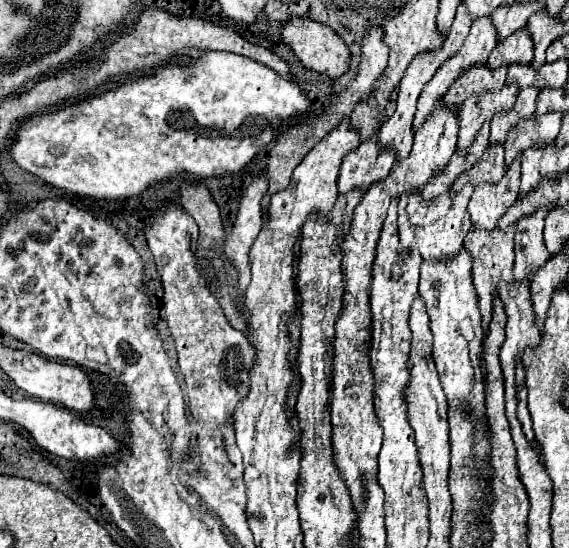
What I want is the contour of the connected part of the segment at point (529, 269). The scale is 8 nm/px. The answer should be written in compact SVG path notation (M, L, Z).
M540 209L540 213L532 213L532 217L522 217L518 221L514 237L514 279L518 283L522 283L526 275L534 275L536 269L550 259L542 241L546 213L546 209Z

